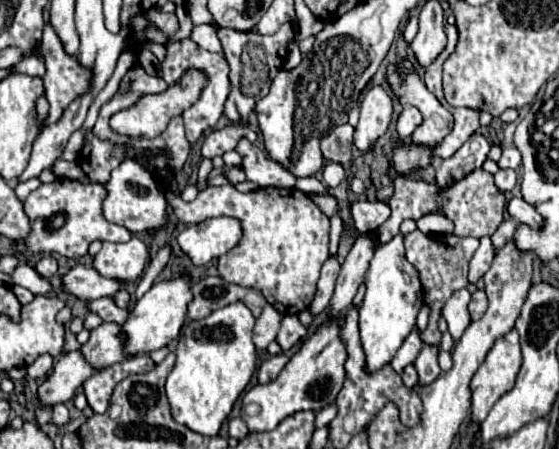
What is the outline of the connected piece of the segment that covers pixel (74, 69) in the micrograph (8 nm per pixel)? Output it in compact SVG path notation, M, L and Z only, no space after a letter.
M46 23L46 27L44 27L44 37L42 37L42 41L40 41L40 53L42 53L42 63L44 63L44 67L46 67L46 73L44 73L44 77L42 77L42 81L44 81L44 95L46 95L48 103L50 103L48 117L46 117L44 123L42 123L42 127L44 127L44 125L50 125L50 123L58 121L58 117L62 115L62 111L68 107L70 99L74 99L74 97L86 93L86 89L88 89L88 85L90 85L90 77L88 77L88 69L80 67L74 57L68 57L68 55L64 53L58 35L54 33L54 29L52 29L48 23Z

